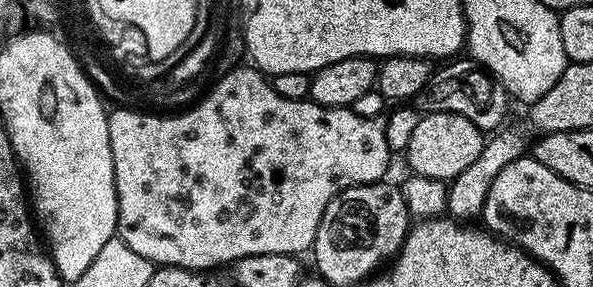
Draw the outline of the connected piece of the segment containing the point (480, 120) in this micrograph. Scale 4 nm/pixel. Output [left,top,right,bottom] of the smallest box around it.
[421,57,507,133]

